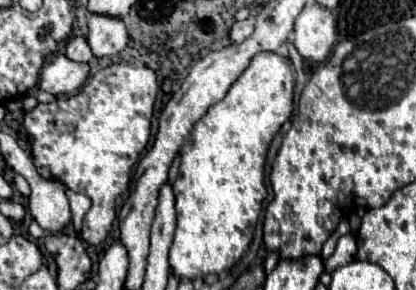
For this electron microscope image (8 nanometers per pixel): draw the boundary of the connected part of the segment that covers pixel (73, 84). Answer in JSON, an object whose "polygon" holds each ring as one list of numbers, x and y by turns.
{"polygon":[[59,55,53,63,41,69,39,89,55,97,77,91,83,81,89,77,89,65,69,61,65,55]]}

